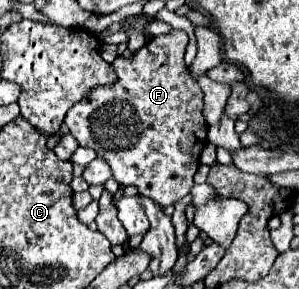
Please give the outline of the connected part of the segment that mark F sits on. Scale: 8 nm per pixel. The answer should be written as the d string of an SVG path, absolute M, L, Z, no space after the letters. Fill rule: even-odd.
M173 30L165 36L155 36L131 58L117 56L113 62L117 82L113 86L97 86L81 102L77 102L65 116L65 124L71 136L83 148L97 150L99 158L109 162L113 178L119 184L137 186L141 196L153 198L159 206L173 206L177 200L189 194L193 176L199 168L199 154L207 144L207 122L203 118L203 92L191 78L183 54L187 46L187 34Z

